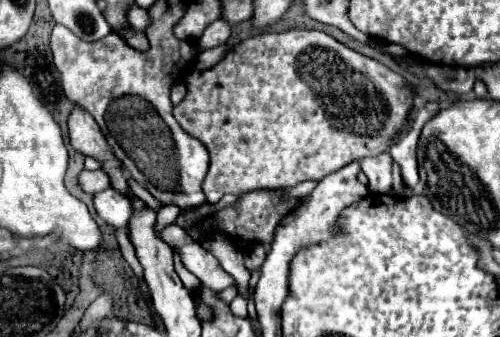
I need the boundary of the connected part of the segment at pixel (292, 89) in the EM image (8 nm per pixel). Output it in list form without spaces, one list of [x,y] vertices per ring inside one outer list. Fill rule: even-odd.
[[[308,29],[250,37],[228,47],[214,67],[204,71],[192,69],[184,81],[186,97],[174,107],[174,117],[210,153],[210,167],[202,183],[202,191],[210,203],[216,203],[224,193],[240,195],[266,187],[288,189],[306,179],[320,181],[356,159],[388,151],[410,121],[418,97],[416,87],[400,73],[342,45],[324,31]]]

